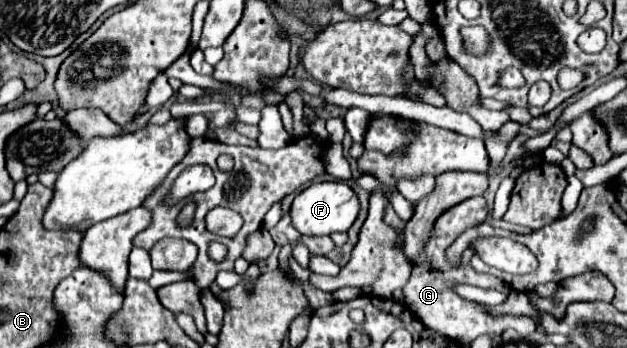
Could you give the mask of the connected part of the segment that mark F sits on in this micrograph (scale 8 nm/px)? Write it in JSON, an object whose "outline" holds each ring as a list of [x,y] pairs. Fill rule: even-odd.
{"outline":[[[317,182],[311,184],[309,188],[305,188],[291,206],[291,218],[293,218],[293,226],[301,232],[301,234],[309,234],[309,236],[323,236],[323,234],[333,234],[333,232],[347,232],[353,222],[357,220],[361,210],[359,198],[353,192],[351,186],[347,186],[345,182]]]}

